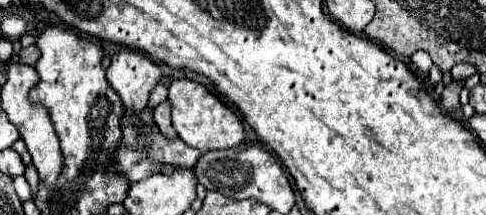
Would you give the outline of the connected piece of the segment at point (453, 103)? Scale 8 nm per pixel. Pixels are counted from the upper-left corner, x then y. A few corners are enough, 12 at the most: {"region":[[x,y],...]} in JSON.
{"region":[[452,81],[442,91],[446,111],[460,107],[464,81]]}

